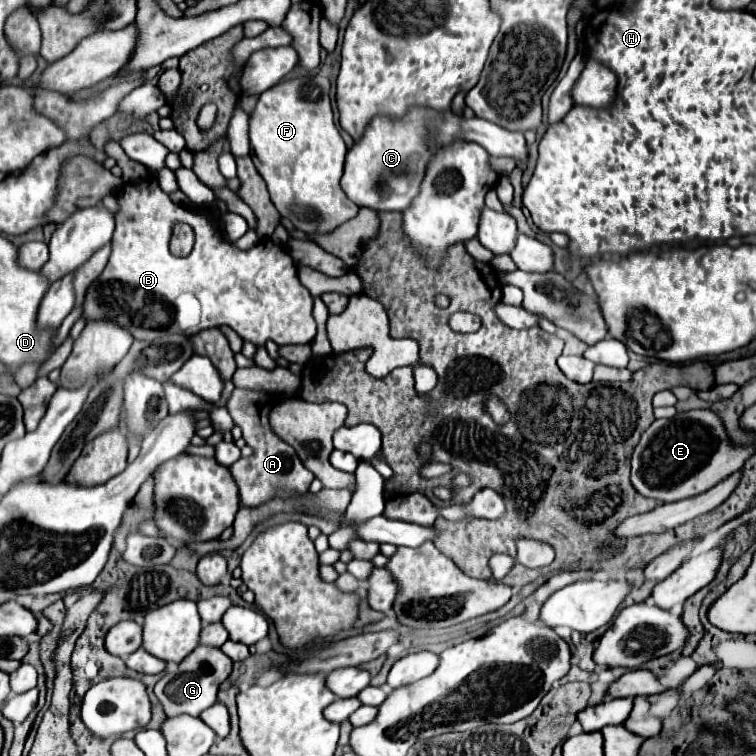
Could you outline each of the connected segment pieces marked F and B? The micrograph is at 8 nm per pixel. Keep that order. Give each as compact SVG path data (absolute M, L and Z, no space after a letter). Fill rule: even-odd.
M304 75L284 83L274 85L272 89L260 95L256 111L250 115L250 147L252 159L258 173L264 177L272 203L276 205L282 217L288 217L292 225L304 233L330 233L340 227L344 221L356 217L360 211L346 193L340 189L340 177L344 171L346 143L334 123L334 111L330 103L330 81L322 75Z
M148 177L140 183L126 183L118 193L120 211L116 213L116 231L112 239L112 255L102 275L92 283L84 301L84 317L90 319L112 319L126 327L134 339L152 341L166 331L180 331L196 335L204 329L228 325L244 341L256 347L268 339L278 345L312 343L316 335L316 321L312 317L312 295L300 283L298 269L288 251L276 245L272 239L260 239L252 249L238 249L226 241L218 229L212 209L198 209L188 205L176 205L158 185L156 179ZM174 223L188 223L196 233L196 243L190 255L176 257L170 253L170 237Z

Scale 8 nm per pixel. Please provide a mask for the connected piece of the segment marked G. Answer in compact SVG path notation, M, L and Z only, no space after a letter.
M198 645L190 655L184 657L184 661L178 665L176 673L166 673L154 687L156 697L164 705L166 717L178 717L178 715L192 715L198 717L204 709L216 703L218 687L224 679L228 679L232 671L232 659L226 657L220 649Z

